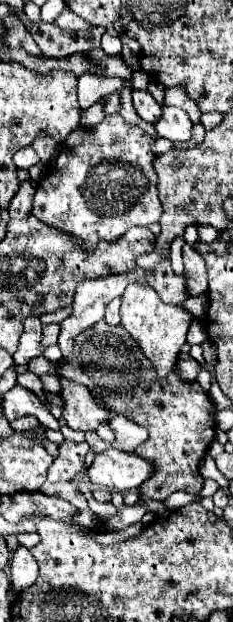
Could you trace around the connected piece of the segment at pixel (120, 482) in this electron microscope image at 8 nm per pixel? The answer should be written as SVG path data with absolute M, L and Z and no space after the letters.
M110 447L108 451L96 455L88 475L94 483L108 487L108 491L128 493L138 491L138 487L154 475L154 463Z

